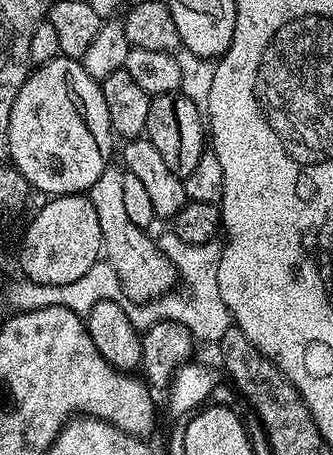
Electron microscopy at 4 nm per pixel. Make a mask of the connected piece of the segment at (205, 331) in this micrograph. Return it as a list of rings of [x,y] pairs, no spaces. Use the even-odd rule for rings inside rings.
[[[171,231],[165,232],[162,248],[167,257],[172,260],[182,288],[179,291],[169,291],[155,301],[146,301],[139,306],[137,313],[131,314],[132,324],[137,330],[143,331],[154,321],[177,321],[190,331],[193,342],[212,341],[218,343],[234,322],[226,303],[222,303],[222,291],[218,291],[218,263],[220,262],[221,246],[216,241],[207,241],[201,245],[186,243],[178,239]]]

